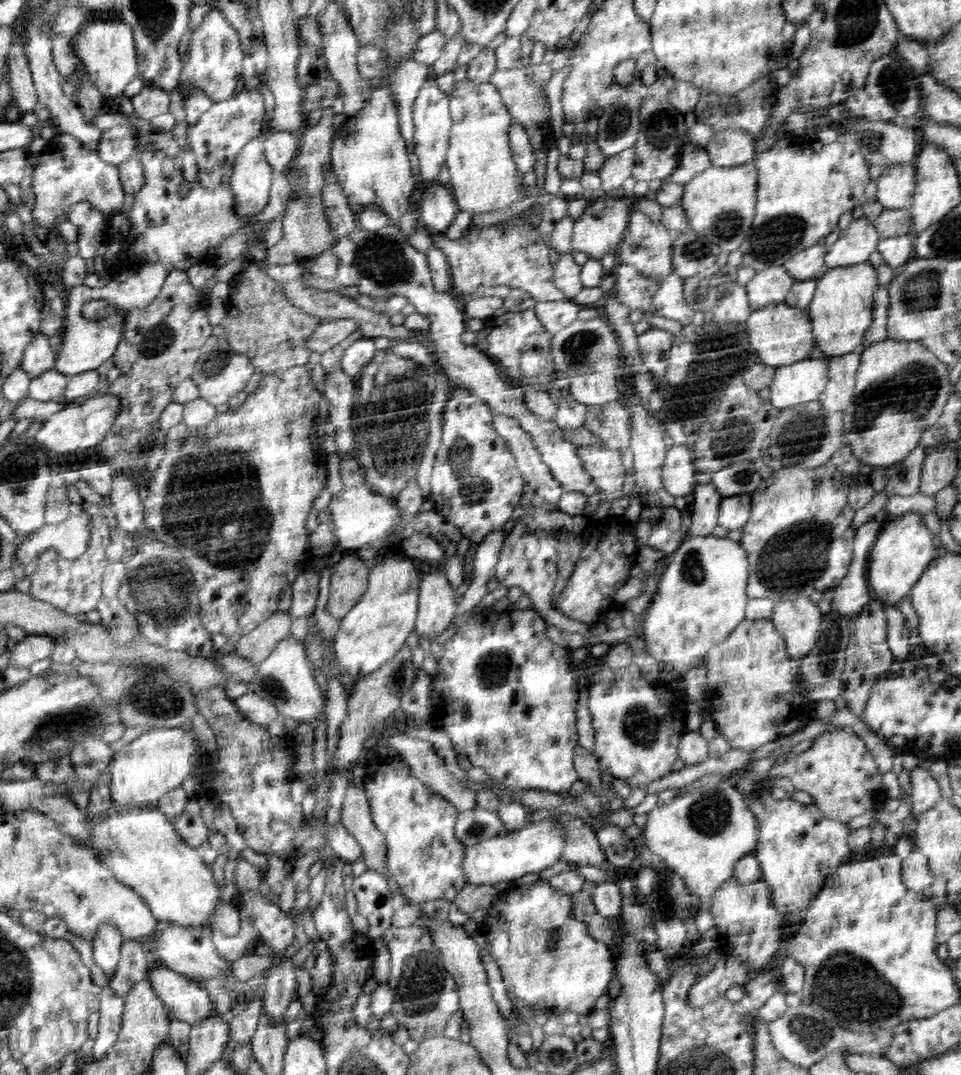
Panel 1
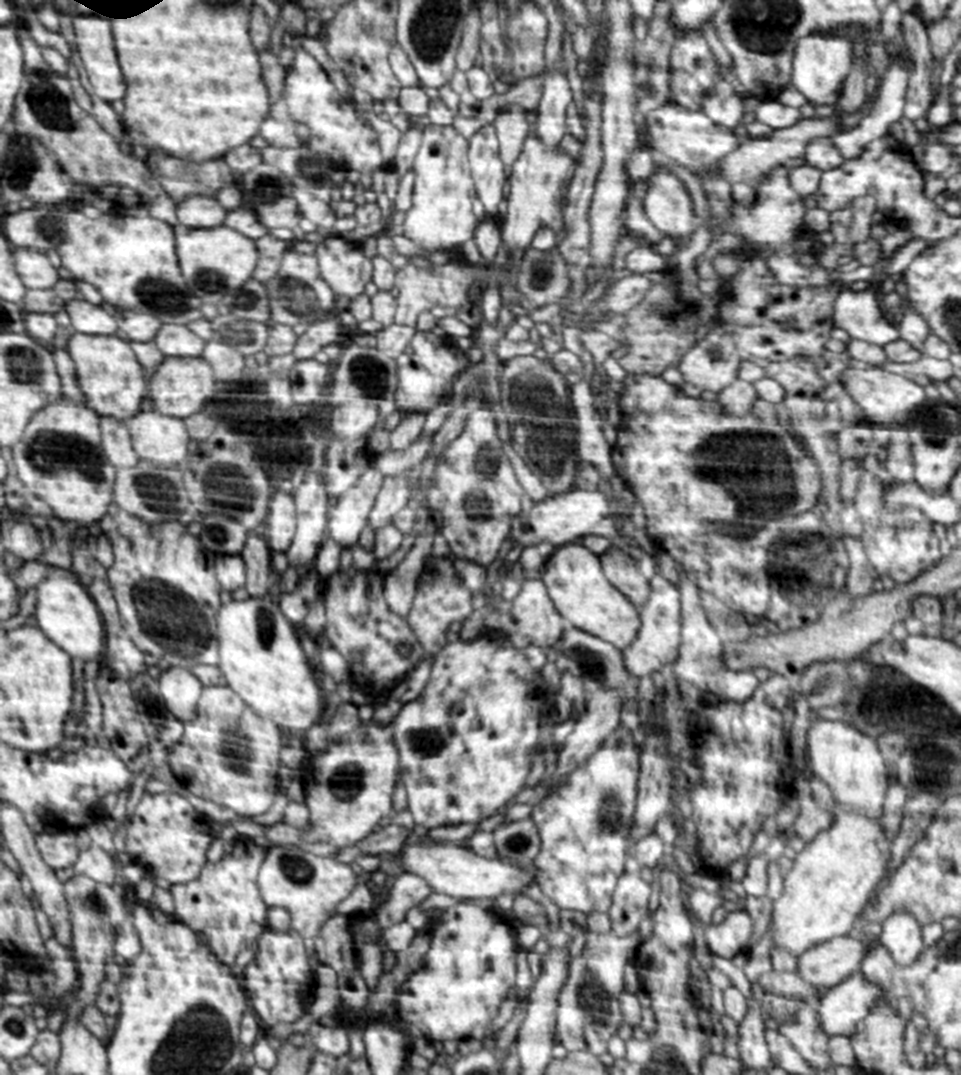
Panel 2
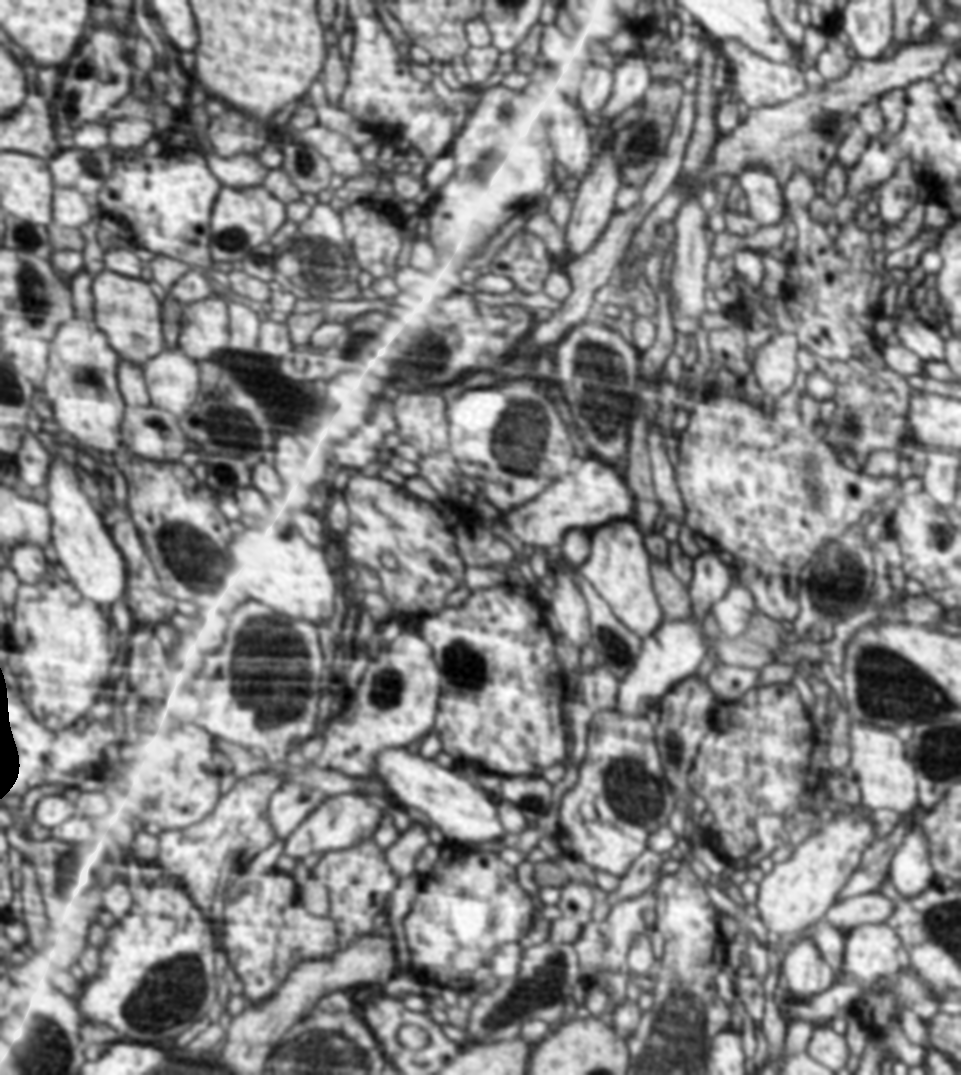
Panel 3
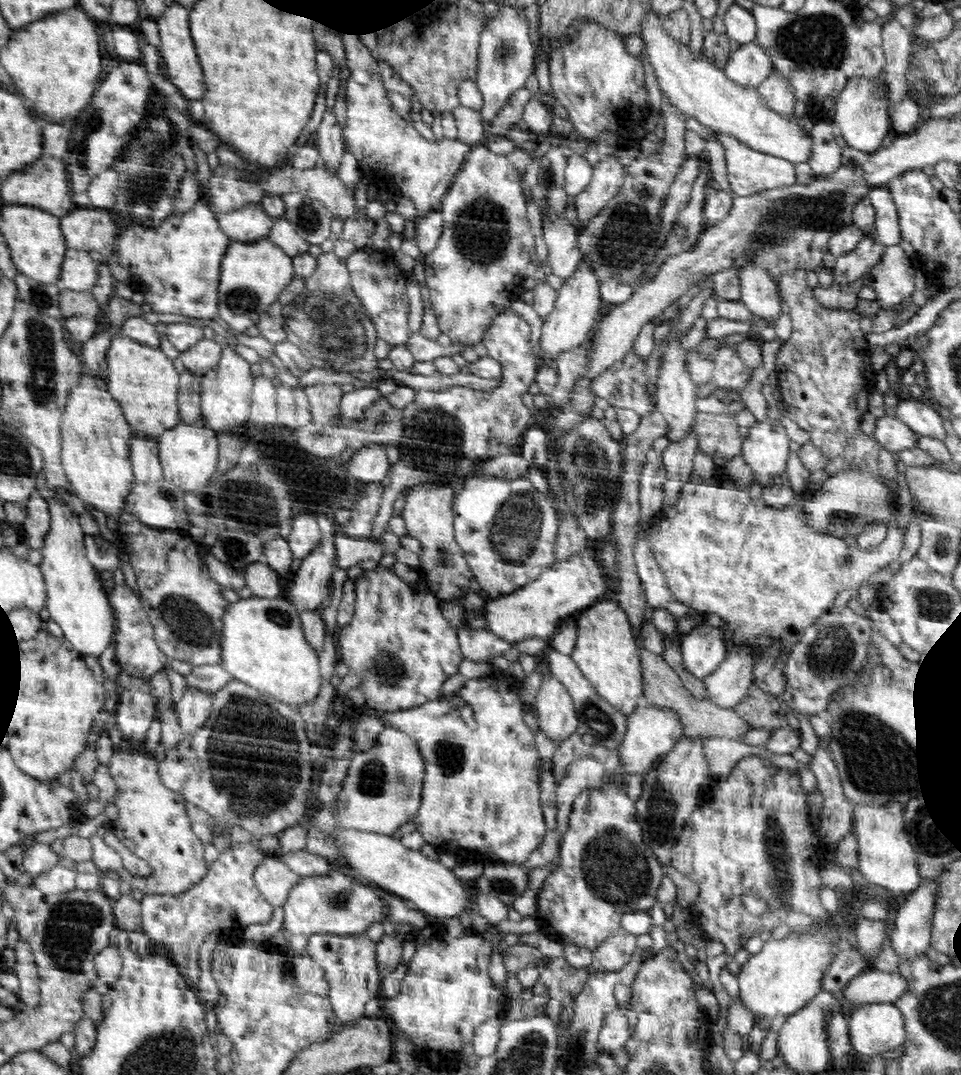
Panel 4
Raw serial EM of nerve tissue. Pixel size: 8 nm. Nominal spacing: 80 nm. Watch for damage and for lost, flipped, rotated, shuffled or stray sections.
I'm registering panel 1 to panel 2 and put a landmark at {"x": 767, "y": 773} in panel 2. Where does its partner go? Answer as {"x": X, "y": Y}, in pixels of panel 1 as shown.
{"x": 226, "y": 781}

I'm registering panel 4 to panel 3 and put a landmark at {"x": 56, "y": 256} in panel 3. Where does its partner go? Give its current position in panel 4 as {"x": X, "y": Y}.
{"x": 69, "y": 320}

